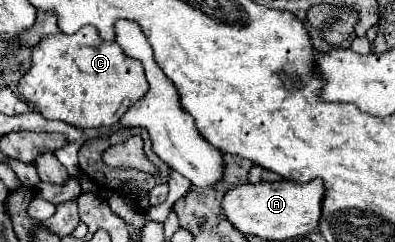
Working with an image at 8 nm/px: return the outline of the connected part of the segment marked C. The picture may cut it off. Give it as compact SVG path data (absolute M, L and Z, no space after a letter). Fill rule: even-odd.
M93 26L73 36L61 32L41 38L31 50L31 66L19 78L17 92L47 120L61 120L75 128L99 128L119 118L147 94L149 84L139 60L129 58L117 42L103 42Z

